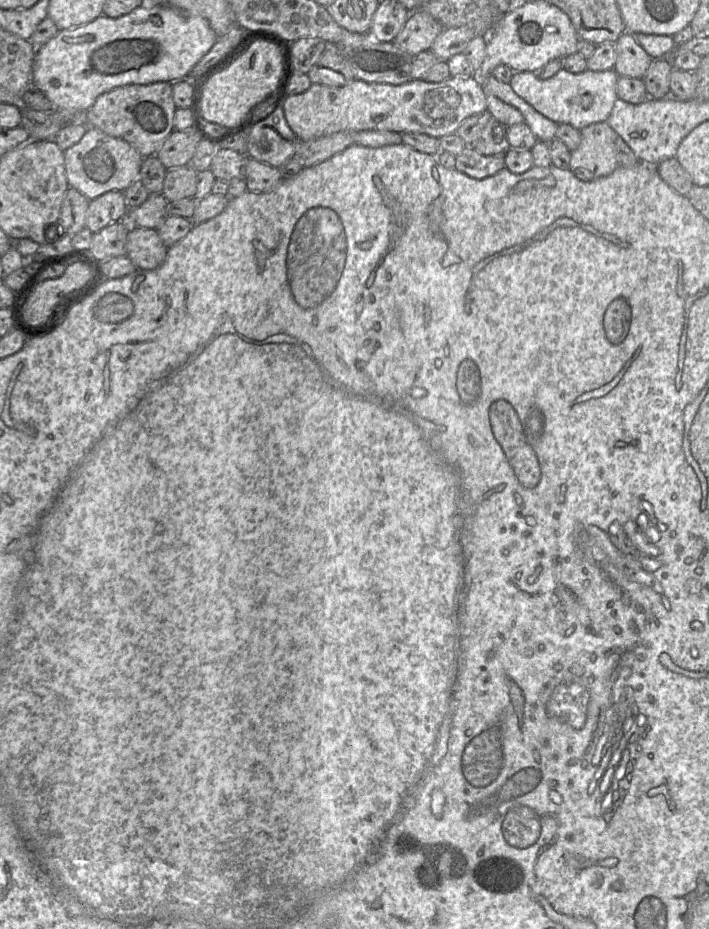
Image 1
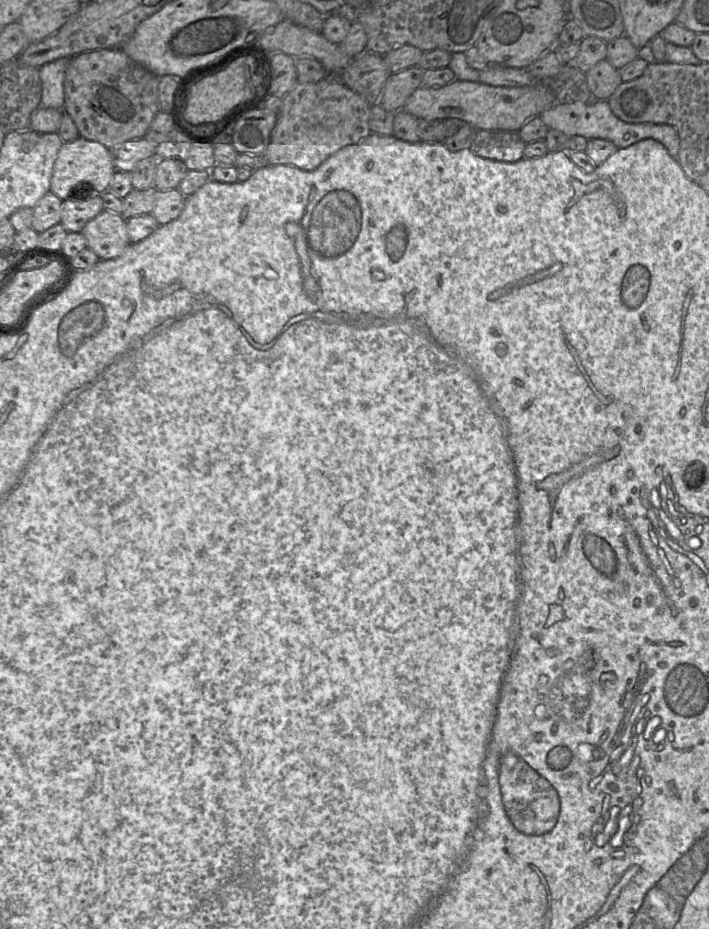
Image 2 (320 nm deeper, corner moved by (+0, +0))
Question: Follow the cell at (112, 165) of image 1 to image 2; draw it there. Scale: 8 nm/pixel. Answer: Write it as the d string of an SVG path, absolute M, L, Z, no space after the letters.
M79 136L62 144L54 163L50 191L65 200L70 197L70 192L76 184L82 184L82 193L78 191L78 194L81 194L79 199L91 199L109 190L115 172L112 151L99 142Z

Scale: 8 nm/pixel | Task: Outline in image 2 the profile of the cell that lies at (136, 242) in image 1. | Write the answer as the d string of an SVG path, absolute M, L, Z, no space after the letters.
M101 211L89 220L81 233L91 249L101 260L118 257L129 245L127 219L122 214Z

